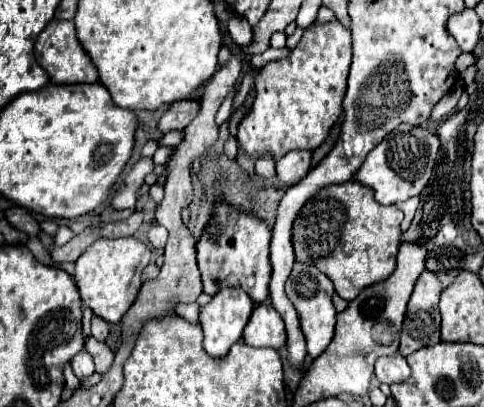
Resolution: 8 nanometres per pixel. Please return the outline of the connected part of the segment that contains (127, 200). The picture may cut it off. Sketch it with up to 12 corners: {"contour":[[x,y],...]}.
{"contour":[[152,158],[124,176],[112,198],[112,208],[134,208],[144,176],[154,168]]}

